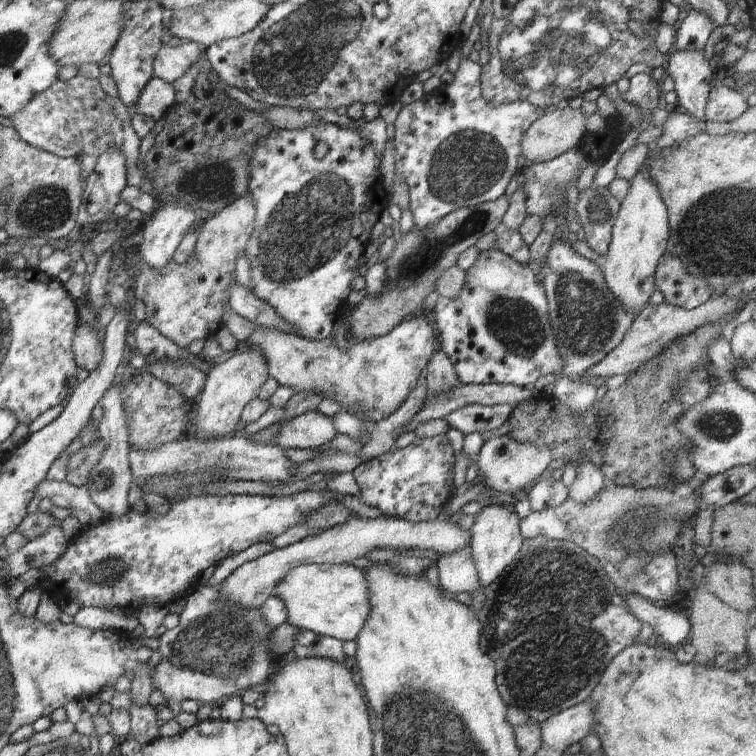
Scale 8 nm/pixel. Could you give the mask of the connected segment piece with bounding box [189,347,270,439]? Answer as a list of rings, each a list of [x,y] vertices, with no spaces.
[[[242,347],[234,356],[228,358],[226,362],[217,365],[212,364],[210,372],[208,372],[208,375],[205,375],[204,388],[201,390],[196,404],[194,405],[189,434],[202,439],[215,439],[216,437],[221,439],[228,435],[235,435],[241,427],[240,420],[243,408],[253,398],[259,396],[260,389],[266,380],[268,380],[268,377],[270,376],[267,360],[265,356],[254,347]]]

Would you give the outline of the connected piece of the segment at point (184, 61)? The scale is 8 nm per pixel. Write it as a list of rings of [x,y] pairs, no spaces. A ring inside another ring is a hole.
[[[183,41],[179,47],[163,44],[153,60],[153,76],[172,84],[174,80],[186,74],[192,64],[198,62],[204,48],[198,43]]]

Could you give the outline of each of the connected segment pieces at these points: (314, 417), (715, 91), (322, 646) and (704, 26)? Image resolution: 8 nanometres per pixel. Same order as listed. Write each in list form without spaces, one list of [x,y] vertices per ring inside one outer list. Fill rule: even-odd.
[[[308,411],[286,421],[275,438],[276,446],[288,448],[320,448],[337,435],[332,417]]]
[[[724,84],[712,87],[705,108],[707,121],[727,123],[736,120],[749,107],[746,97]]]
[[[301,630],[296,636],[292,648],[294,657],[320,657],[332,659],[344,664],[344,643],[334,637],[322,636],[314,631]]]
[[[692,9],[681,24],[676,26],[678,51],[704,50],[704,46],[715,26],[713,20],[703,12]]]

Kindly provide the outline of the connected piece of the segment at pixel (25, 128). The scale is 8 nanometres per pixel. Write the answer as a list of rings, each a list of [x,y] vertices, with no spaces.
[[[76,75],[68,80],[54,81],[45,91],[34,95],[21,111],[9,116],[8,120],[28,144],[62,158],[82,158],[90,154],[99,157],[108,149],[118,147],[125,154],[128,184],[138,192],[144,191],[151,196],[156,194],[157,200],[161,201],[163,195],[151,186],[145,176],[146,168],[136,166],[141,138],[132,128],[131,117],[123,100],[106,94],[99,79]]]

